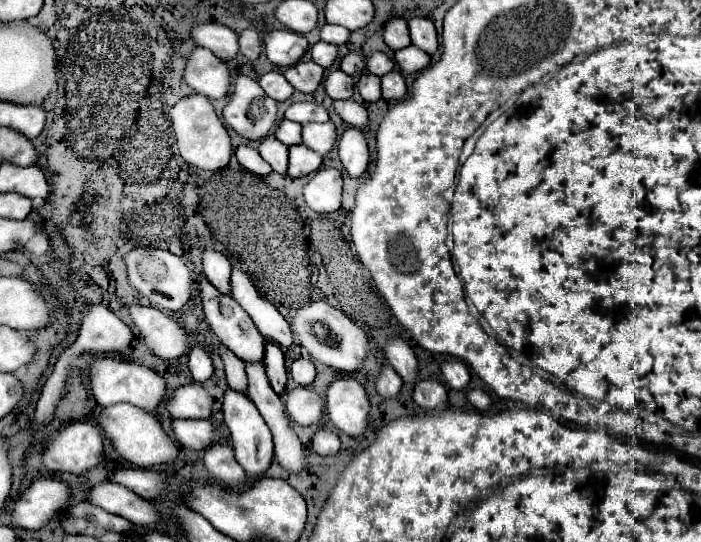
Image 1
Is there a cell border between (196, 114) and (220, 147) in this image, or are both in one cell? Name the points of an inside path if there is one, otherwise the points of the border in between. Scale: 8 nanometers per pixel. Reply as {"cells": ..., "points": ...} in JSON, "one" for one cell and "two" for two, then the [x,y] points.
{"cells":"one","points":[[215,127]]}

